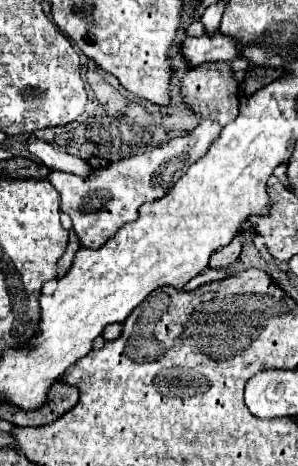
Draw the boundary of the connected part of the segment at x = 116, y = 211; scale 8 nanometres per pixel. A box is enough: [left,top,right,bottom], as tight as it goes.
[48,120,218,248]

